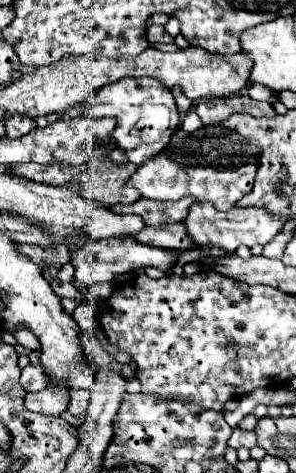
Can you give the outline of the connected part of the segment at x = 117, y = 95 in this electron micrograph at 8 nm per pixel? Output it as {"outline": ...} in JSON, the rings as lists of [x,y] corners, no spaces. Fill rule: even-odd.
{"outline":[[[140,77],[140,79],[120,79],[118,83],[112,83],[108,87],[102,87],[96,93],[96,99],[92,101],[88,113],[90,117],[116,117],[118,125],[112,133],[118,147],[126,151],[128,161],[140,165],[146,159],[158,155],[168,147],[174,131],[180,127],[180,113],[176,109],[174,97],[170,91],[164,91],[162,83],[156,83],[156,79]]]}

